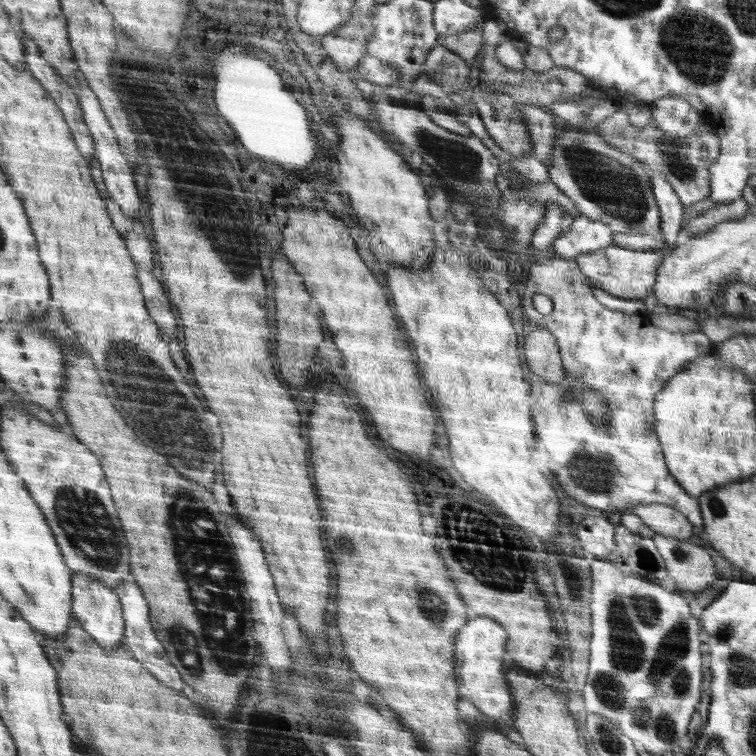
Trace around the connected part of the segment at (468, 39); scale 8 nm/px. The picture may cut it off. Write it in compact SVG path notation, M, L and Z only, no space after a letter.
M484 23L480 24L478 28L472 28L472 30L460 32L460 34L439 35L438 45L458 54L471 67L472 60L483 46L482 29L484 25Z

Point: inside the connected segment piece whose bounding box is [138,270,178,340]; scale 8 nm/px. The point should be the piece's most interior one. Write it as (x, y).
(157, 301)

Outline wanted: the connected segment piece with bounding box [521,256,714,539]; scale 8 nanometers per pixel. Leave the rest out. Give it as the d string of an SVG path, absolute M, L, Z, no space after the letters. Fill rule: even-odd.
M555 256L544 257L532 264L528 273L528 280L524 286L521 287L521 306L522 310L524 310L524 314L526 314L524 318L528 321L530 328L546 328L552 333L552 336L559 341L559 352L562 354L563 367L566 369L567 375L582 381L582 383L587 386L592 386L594 391L600 392L600 396L602 396L604 401L608 403L608 409L610 409L611 412L610 426L598 426L598 424L592 424L592 420L590 420L588 412L586 412L580 404L572 404L570 394L564 394L564 389L559 388L561 385L550 385L544 383L544 380L541 380L537 374L529 372L528 384L531 385L532 394L531 410L532 412L536 412L536 420L534 420L534 422L536 422L536 424L534 424L534 426L536 426L536 444L534 444L534 446L536 446L536 448L540 448L540 452L544 452L544 456L549 458L552 472L556 472L556 478L560 480L562 490L565 490L569 496L576 499L576 501L580 502L580 504L589 507L593 512L603 512L607 509L612 509L621 514L623 512L627 512L630 510L630 507L634 507L638 503L667 504L675 509L678 508L680 512L684 513L684 516L688 517L688 520L691 521L697 530L697 537L701 539L703 537L705 526L703 524L703 513L699 505L698 497L692 496L691 493L689 493L687 489L685 489L683 485L675 479L675 476L672 476L670 468L666 466L660 441L658 440L656 432L654 432L653 404L654 397L656 397L656 395L663 390L663 386L666 387L666 385L670 383L676 374L679 374L679 370L684 370L684 367L688 366L688 363L692 363L693 360L704 358L707 351L714 350L714 344L708 341L708 337L702 331L670 332L670 330L664 330L664 328L654 326L654 324L648 322L646 316L638 314L624 314L624 312L614 312L614 310L608 310L606 306L602 306L596 297L594 297L590 278L588 278L588 276L580 270L574 259L567 260ZM534 294L545 294L548 298L550 298L550 300L552 300L552 303L554 303L554 310L552 310L551 314L540 314L540 312L537 312L532 301Z

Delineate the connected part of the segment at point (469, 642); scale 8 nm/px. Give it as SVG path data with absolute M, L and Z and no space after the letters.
M474 618L464 632L460 632L460 640L456 640L456 648L460 648L460 660L456 660L456 668L460 668L460 696L470 700L480 712L492 718L510 716L514 710L514 702L510 696L510 688L504 678L504 650L506 650L508 634L504 628L490 618Z

